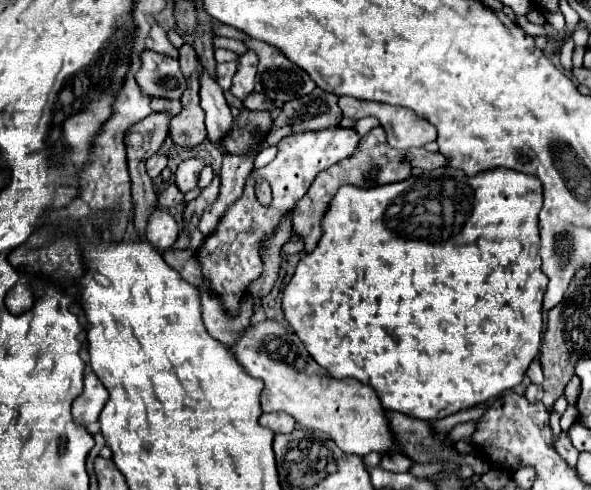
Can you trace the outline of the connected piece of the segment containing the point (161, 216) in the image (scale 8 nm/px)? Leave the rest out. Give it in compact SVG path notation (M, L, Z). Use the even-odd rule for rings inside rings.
M155 210L149 218L145 236L153 248L157 248L159 252L165 252L175 244L179 236L179 224L167 210Z

